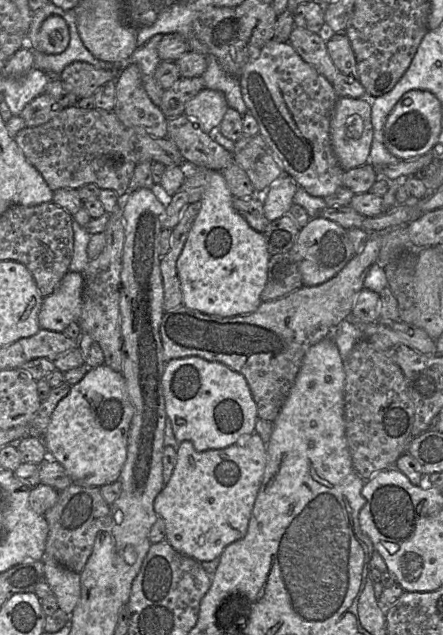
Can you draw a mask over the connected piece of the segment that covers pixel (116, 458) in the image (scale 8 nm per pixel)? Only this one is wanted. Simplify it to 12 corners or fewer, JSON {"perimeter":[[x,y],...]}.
{"perimeter":[[89,368],[42,441],[73,484],[118,481],[133,417],[125,379]]}

